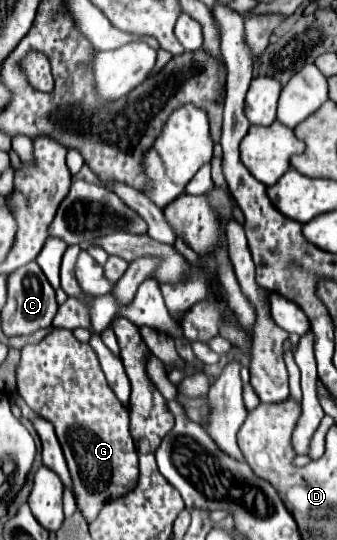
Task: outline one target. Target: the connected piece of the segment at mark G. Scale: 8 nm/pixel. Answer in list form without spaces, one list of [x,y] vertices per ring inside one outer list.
[[[54,329],[38,345],[26,345],[16,367],[16,379],[20,397],[54,425],[72,477],[78,511],[86,523],[92,523],[104,503],[126,495],[138,483],[138,451],[128,431],[128,409],[108,387],[94,349],[80,343],[68,329]]]

